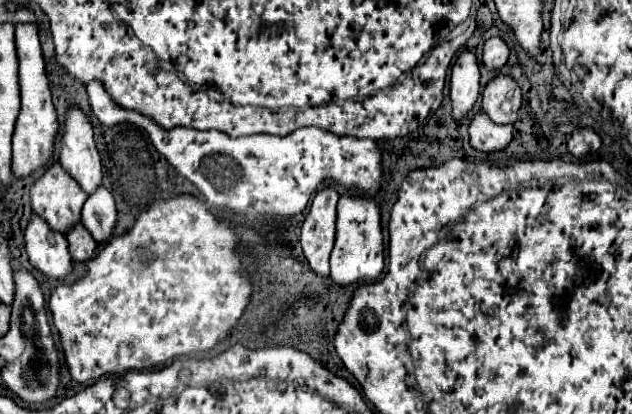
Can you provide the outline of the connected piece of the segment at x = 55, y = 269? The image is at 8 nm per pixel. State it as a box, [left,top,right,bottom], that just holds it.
[26,215,72,279]

